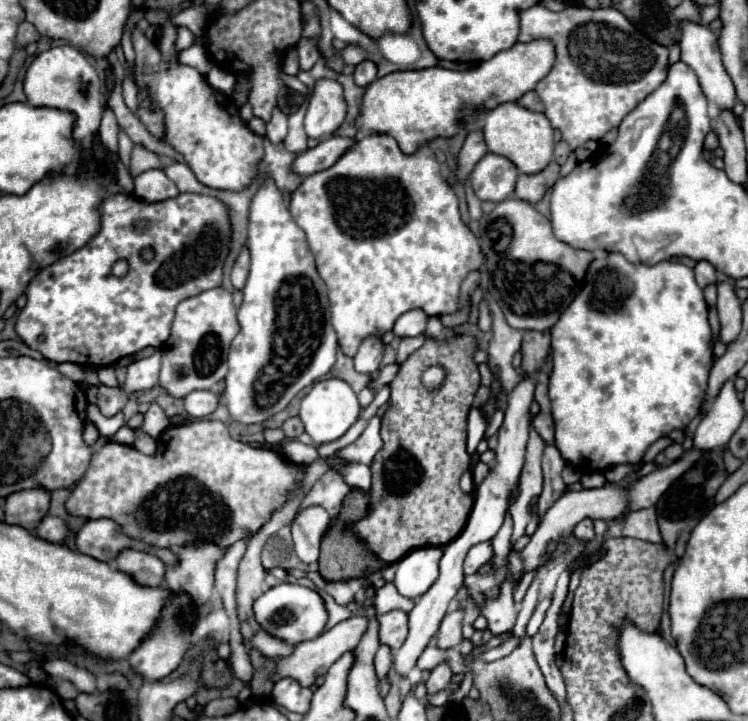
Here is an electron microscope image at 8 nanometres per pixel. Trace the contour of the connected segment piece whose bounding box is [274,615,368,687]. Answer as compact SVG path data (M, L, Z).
M356 615L356 617L350 617L350 619L334 625L332 629L320 633L312 641L298 643L294 647L294 653L288 659L278 659L278 675L274 677L274 681L282 679L282 677L292 677L292 679L300 681L300 685L310 687L316 681L318 673L326 675L326 671L332 667L332 663L336 663L346 651L354 651L356 649L356 645L360 643L362 635L366 633L366 629L368 629L368 619L364 619L362 615Z

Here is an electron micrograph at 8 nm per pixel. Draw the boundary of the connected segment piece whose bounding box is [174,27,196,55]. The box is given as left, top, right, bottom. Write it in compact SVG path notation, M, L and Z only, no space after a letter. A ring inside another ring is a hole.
M178 27L178 31L176 31L176 43L174 43L174 51L176 51L176 55L182 51L182 49L188 49L192 43L194 43L194 35L190 33L190 29L186 29L186 27Z

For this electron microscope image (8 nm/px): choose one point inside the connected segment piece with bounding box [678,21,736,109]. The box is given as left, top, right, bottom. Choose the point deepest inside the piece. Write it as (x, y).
(699, 46)

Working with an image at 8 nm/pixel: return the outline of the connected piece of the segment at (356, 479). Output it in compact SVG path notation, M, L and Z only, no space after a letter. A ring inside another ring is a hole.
M330 457L328 465L332 471L336 471L346 485L356 489L370 489L370 467L358 461L350 461L344 457Z

